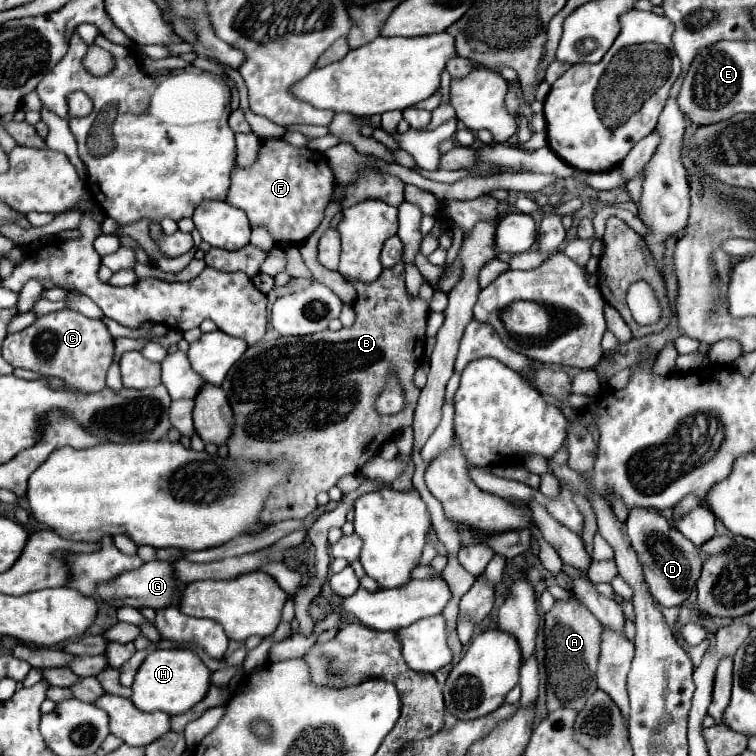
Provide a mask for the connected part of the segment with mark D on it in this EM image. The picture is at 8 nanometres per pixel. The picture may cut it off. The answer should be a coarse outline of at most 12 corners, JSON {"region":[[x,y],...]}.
{"region":[[630,509],[626,531],[652,597],[680,607],[698,549],[660,513]]}

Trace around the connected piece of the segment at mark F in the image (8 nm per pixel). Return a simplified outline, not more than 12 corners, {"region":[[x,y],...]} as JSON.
{"region":[[266,137],[234,165],[226,201],[252,229],[300,245],[336,173],[322,153]]}

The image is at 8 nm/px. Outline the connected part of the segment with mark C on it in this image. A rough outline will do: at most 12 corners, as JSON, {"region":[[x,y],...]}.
{"region":[[64,309],[4,339],[12,367],[96,393],[114,337]]}

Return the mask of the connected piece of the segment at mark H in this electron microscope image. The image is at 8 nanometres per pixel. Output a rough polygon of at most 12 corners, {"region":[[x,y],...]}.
{"region":[[156,649],[140,665],[132,703],[180,715],[210,689],[190,649]]}

